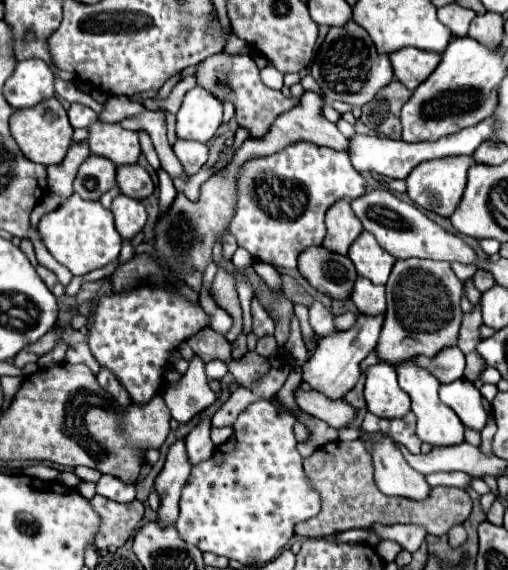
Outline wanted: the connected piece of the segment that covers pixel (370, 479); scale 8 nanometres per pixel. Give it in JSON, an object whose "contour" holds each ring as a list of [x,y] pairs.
{"contour":[[[336,442],[328,450],[316,450],[310,458],[304,460],[304,470],[314,488],[322,496],[322,510],[318,516],[298,524],[296,534],[306,538],[326,538],[352,528],[370,528],[374,524],[420,524],[428,534],[442,536],[452,526],[462,524],[472,510],[472,498],[462,488],[436,486],[432,496],[422,502],[406,498],[384,496],[374,484],[374,466],[364,442]]]}

